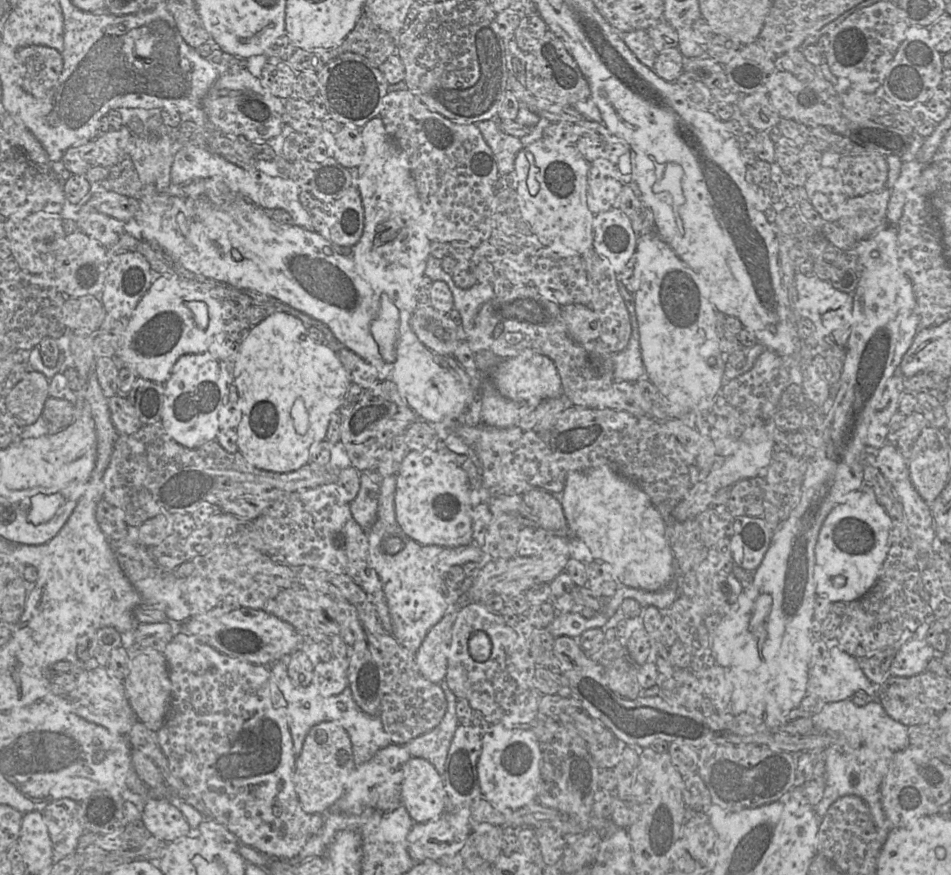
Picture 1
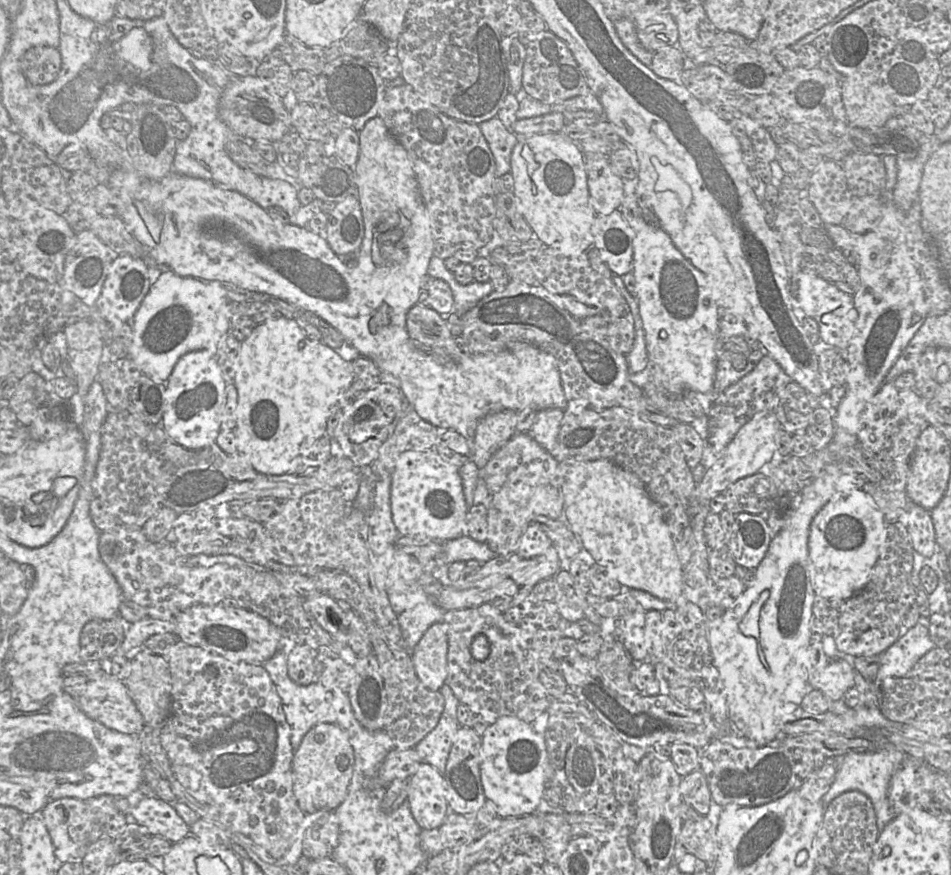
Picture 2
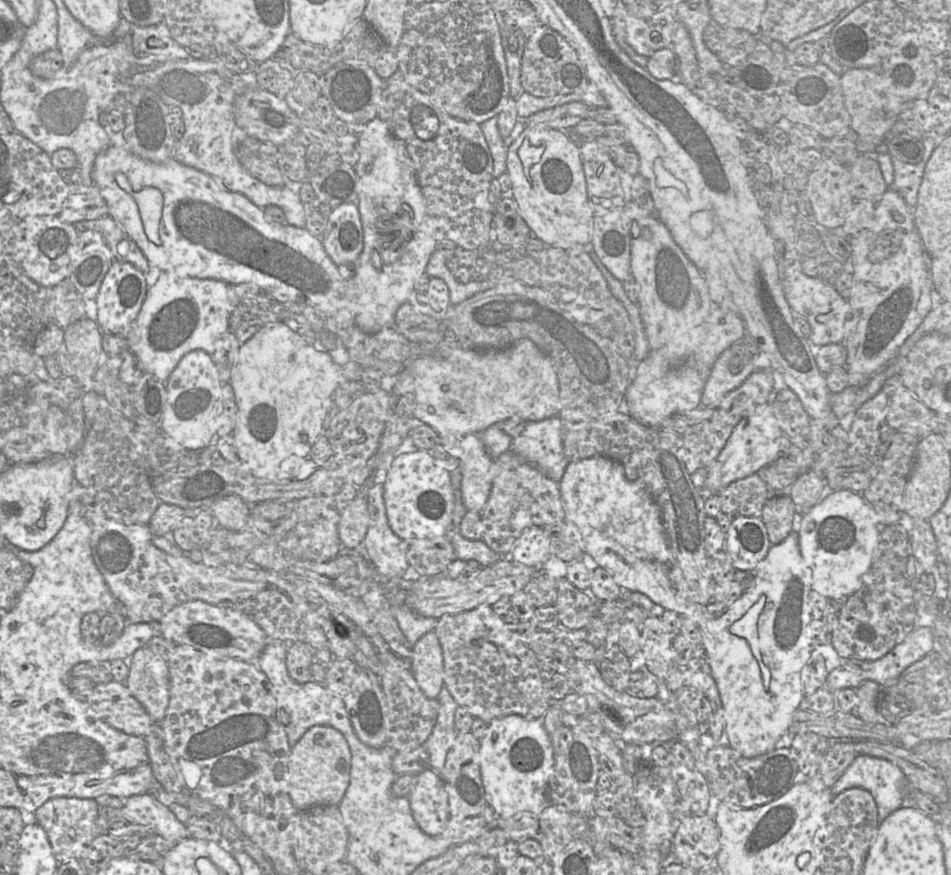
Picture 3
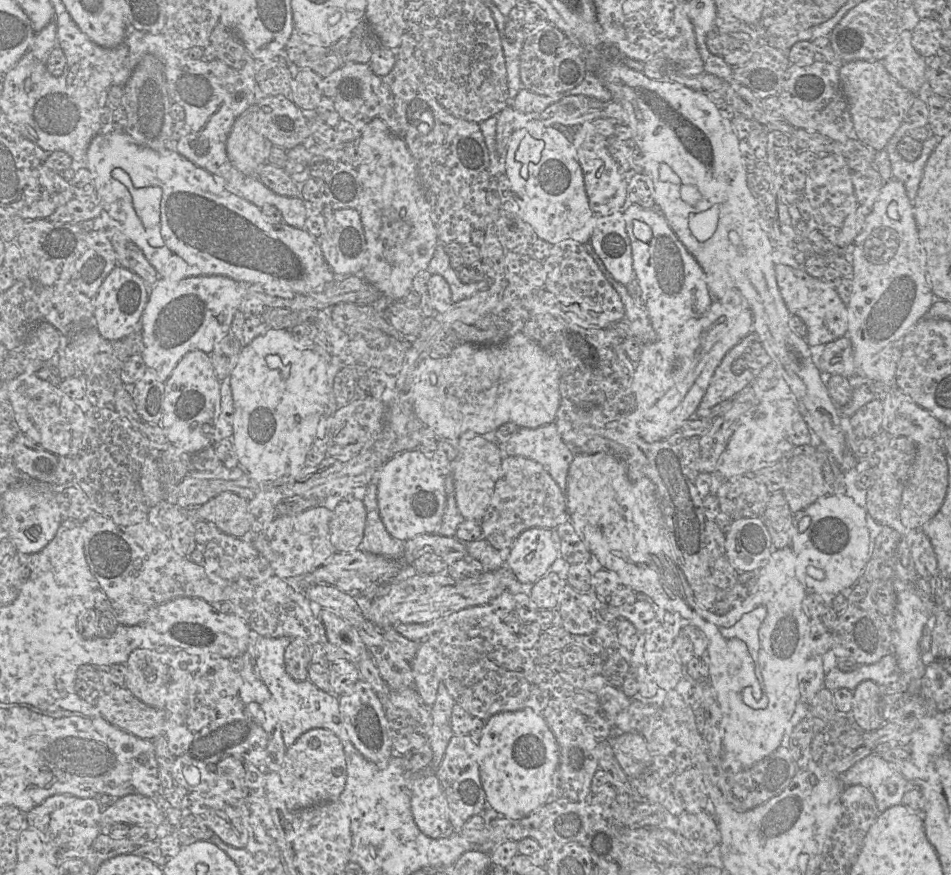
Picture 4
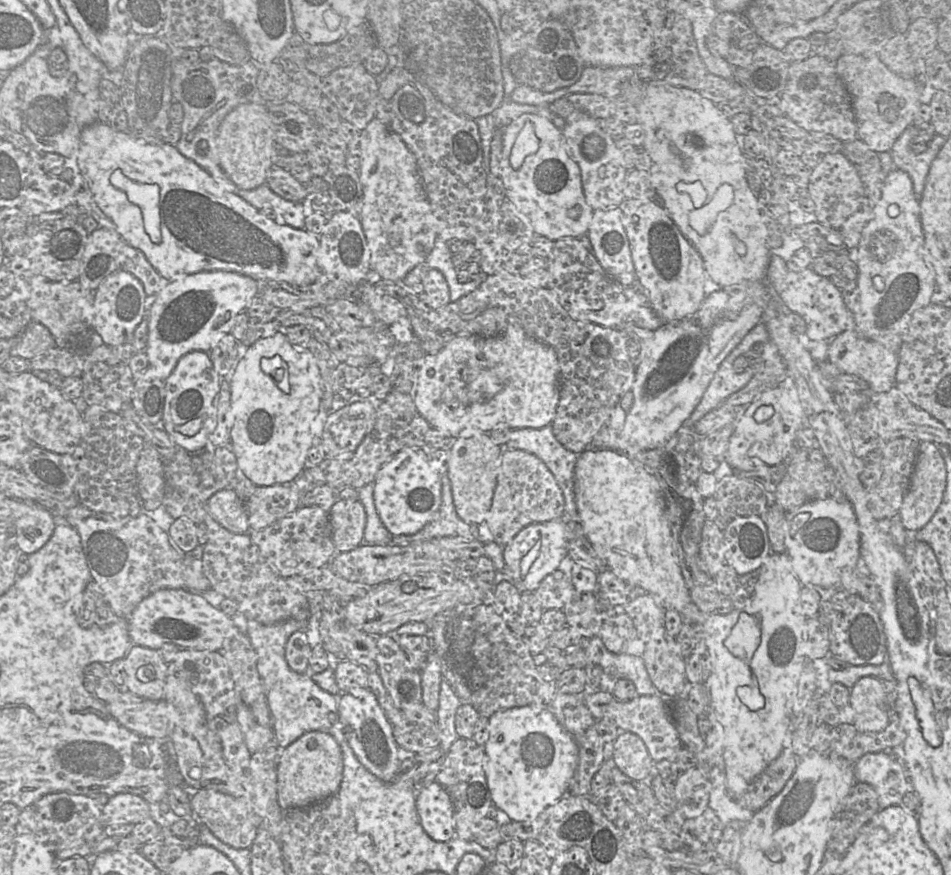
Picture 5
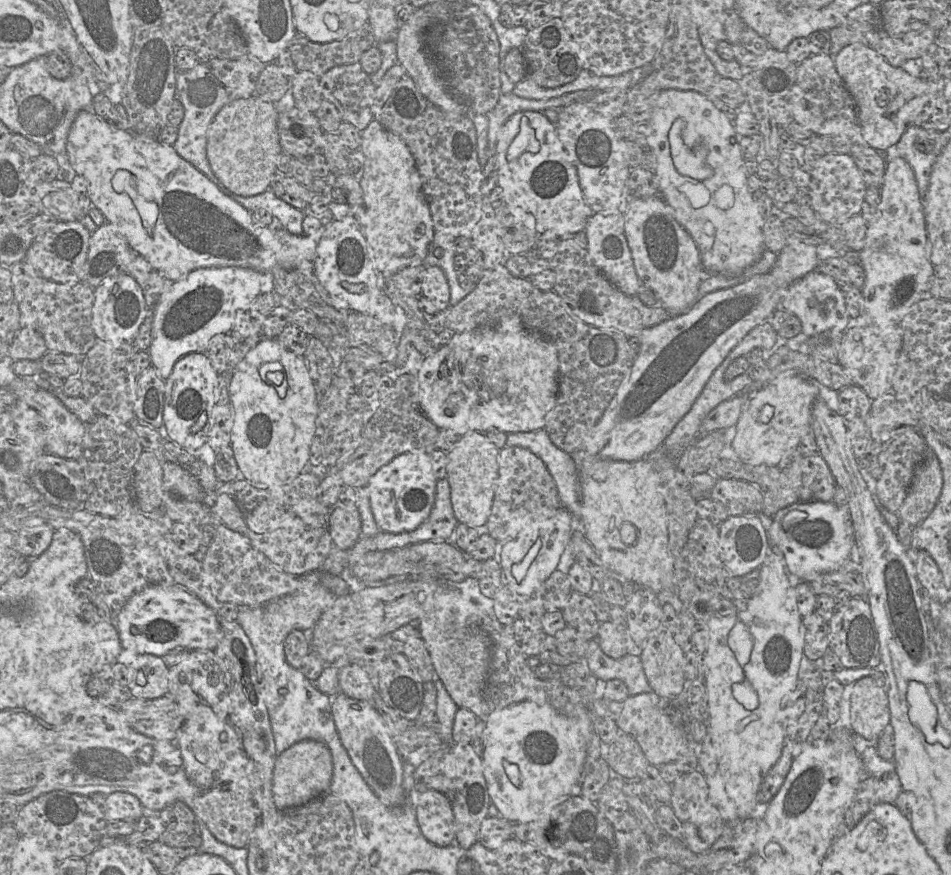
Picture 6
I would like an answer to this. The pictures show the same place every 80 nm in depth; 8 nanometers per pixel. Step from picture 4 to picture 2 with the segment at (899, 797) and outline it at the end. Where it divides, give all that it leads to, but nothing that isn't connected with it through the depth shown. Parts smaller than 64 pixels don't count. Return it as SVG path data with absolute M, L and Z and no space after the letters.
M886 739L871 740L875 744L875 748L872 751L847 754L838 759L835 780L828 792L823 796L822 802L827 806L833 799L851 790L858 790L864 793L873 804L880 833L896 815L889 800L888 790L893 774L900 768L907 755Z

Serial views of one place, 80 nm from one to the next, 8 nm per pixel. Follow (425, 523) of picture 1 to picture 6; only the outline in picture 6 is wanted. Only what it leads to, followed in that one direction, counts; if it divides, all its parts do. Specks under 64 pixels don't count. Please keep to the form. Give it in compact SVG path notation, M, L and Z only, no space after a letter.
M422 451L404 452L382 466L365 486L369 491L371 510L380 530L397 534L417 529L428 519L433 509L437 481L429 454Z

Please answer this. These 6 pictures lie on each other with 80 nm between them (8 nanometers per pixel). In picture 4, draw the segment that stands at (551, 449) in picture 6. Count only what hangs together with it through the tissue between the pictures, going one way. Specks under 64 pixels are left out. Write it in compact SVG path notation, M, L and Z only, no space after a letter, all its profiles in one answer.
M555 422L537 428L521 427L501 446L504 455L522 456L541 464L565 494L569 467L576 452L563 441L558 433Z

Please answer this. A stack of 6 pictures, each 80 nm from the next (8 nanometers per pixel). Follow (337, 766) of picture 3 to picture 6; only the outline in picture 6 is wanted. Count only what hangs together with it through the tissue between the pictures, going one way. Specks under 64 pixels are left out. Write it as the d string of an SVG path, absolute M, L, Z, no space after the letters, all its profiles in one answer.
M305 739L277 755L272 778L272 795L278 809L295 808L330 792L333 776L332 755L320 741Z

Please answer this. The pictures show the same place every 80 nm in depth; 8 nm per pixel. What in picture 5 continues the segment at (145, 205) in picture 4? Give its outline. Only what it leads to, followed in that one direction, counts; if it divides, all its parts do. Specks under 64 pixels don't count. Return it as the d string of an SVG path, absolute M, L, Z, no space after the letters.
M119 169L111 174L110 182L115 188L125 192L130 202L139 206L146 233L153 243L160 243L159 187L156 184L141 184L133 181Z

